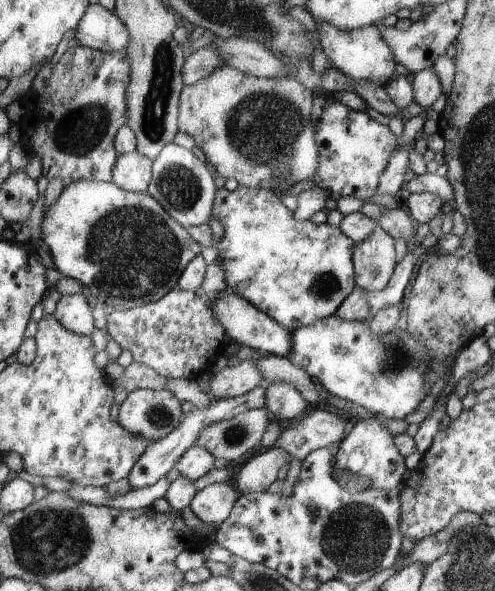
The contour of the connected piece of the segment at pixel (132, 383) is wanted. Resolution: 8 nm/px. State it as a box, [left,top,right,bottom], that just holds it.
[113,362,167,393]

